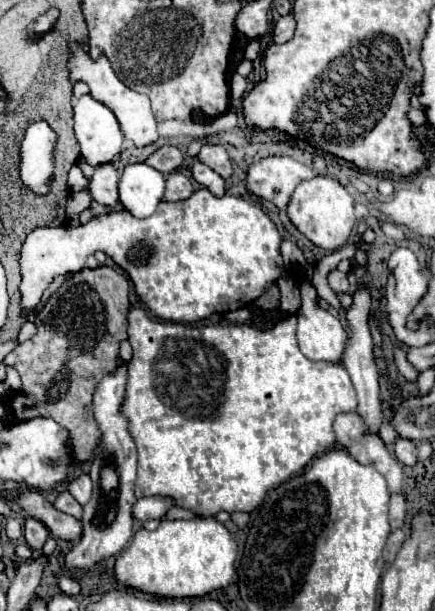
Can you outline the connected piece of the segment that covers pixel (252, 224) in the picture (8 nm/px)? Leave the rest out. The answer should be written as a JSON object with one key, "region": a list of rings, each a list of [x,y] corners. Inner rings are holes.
{"region":[[[199,189],[185,201],[161,201],[157,211],[145,219],[137,219],[129,211],[113,211],[97,215],[89,223],[79,227],[61,225],[31,231],[21,249],[23,283],[19,287],[19,305],[23,309],[23,315],[31,313],[39,305],[43,291],[55,277],[77,273],[85,267],[87,257],[95,251],[107,253],[121,269],[129,273],[137,295],[151,309],[153,315],[175,323],[195,323],[207,319],[211,313],[241,309],[255,301],[259,295],[263,295],[267,287],[283,273],[279,231],[275,223],[265,215],[265,211],[245,199],[231,195],[215,197],[207,189]]]}

